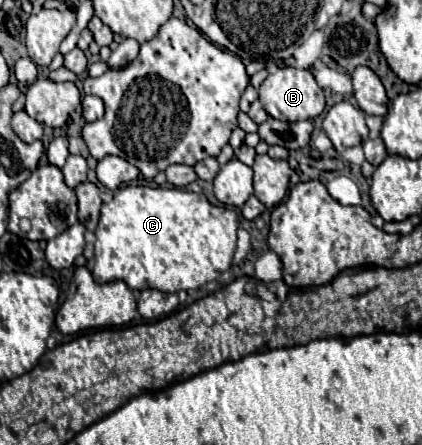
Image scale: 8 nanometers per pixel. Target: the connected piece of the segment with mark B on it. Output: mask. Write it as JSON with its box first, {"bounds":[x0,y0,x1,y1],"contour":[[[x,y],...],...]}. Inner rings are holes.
{"bounds":[259,68,325,122],"contour":[[[279,68],[275,74],[269,74],[259,86],[259,102],[265,106],[271,118],[287,122],[311,120],[325,110],[325,94],[317,86],[313,74],[309,70],[297,70],[297,68]]]}

